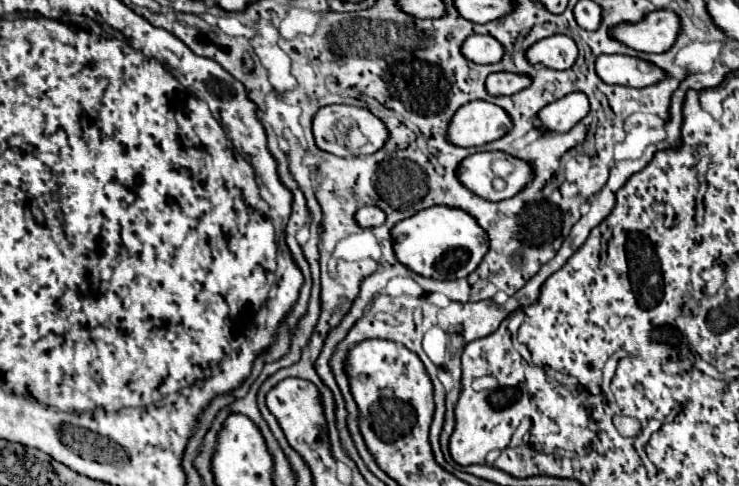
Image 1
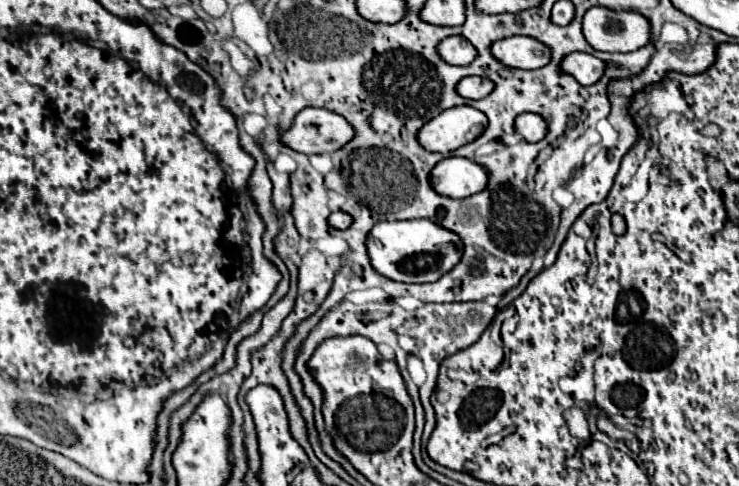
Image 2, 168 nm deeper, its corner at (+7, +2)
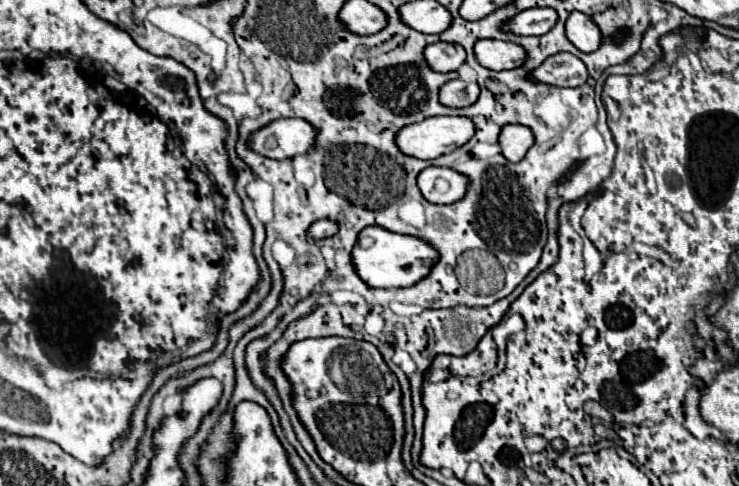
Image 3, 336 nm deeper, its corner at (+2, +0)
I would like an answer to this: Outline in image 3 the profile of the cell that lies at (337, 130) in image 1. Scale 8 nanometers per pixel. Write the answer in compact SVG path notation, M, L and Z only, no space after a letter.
M275 119L249 135L247 147L269 159L291 159L315 143L315 129L303 119Z

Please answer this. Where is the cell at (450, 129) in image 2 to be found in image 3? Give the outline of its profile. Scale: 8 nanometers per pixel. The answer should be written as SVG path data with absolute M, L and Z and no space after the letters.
M427 117L419 123L399 129L395 145L403 155L417 159L435 159L467 143L475 133L467 117Z

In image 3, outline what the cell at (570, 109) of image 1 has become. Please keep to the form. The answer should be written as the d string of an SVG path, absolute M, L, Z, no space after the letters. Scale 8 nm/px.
M505 125L503 131L499 133L501 155L511 163L521 161L531 145L533 145L533 133L529 127Z

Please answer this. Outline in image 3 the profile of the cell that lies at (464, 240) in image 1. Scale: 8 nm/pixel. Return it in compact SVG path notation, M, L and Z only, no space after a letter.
M365 227L359 233L359 239L351 251L351 261L355 263L357 275L375 289L391 289L391 287L411 287L421 281L431 265L437 261L437 251L425 241L409 235L399 235L385 231L381 227Z

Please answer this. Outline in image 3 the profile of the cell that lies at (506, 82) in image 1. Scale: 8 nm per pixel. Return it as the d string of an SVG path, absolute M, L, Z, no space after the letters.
M461 79L447 81L439 89L439 103L445 107L469 107L477 101L479 87L477 83L465 83Z

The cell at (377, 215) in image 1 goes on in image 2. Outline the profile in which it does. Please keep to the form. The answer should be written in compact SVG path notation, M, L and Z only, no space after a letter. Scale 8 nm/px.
M342 211L332 213L330 219L328 219L328 223L330 223L332 227L336 227L336 229L348 229L348 227L352 225L352 221L354 221L354 219L352 219L348 213L342 213Z

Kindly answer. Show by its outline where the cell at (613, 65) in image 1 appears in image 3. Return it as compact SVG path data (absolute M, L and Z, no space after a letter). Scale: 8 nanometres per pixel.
M557 53L531 71L531 79L557 87L579 87L587 81L587 67L571 53Z

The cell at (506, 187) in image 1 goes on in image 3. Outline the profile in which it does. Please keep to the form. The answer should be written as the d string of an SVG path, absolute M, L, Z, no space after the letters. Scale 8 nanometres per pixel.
M427 167L417 175L417 187L421 195L435 205L447 205L463 199L469 179L453 169Z

